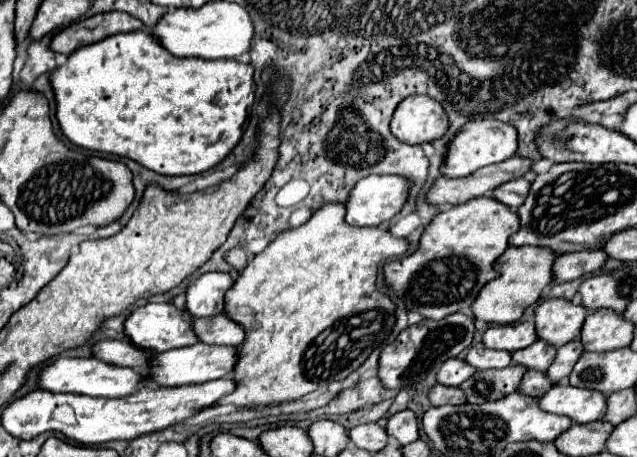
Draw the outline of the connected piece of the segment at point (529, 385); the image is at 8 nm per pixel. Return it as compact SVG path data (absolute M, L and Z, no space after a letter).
M530 369L526 375L524 375L524 381L520 383L520 391L522 393L528 393L532 397L542 397L550 387L554 387L558 383L550 381L546 377L546 371L538 371L538 369Z

